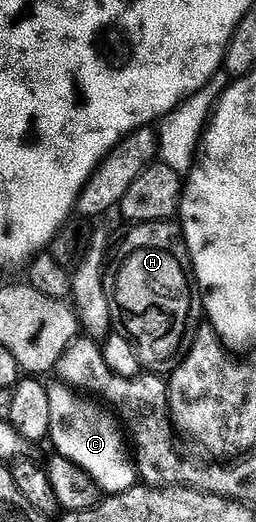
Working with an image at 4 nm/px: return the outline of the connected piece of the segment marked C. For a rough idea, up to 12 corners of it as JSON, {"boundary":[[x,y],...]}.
{"boundary":[[48,386],[48,438],[105,495],[137,485],[121,423]]}

